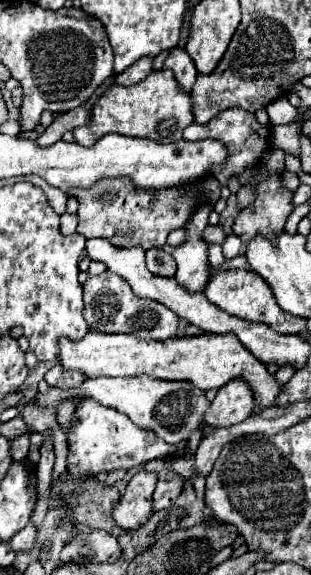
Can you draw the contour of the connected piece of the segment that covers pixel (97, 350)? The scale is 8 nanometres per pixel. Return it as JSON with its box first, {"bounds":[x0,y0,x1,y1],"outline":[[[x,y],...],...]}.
{"bounds":[59,331,283,409],"outline":[[[89,331],[85,339],[71,343],[69,339],[59,341],[59,359],[63,369],[83,371],[87,377],[137,377],[151,375],[165,381],[189,381],[201,391],[221,389],[231,379],[243,379],[253,391],[255,405],[259,409],[267,409],[277,405],[277,397],[283,391],[283,385],[277,383],[275,375],[267,371],[265,363],[259,363],[255,355],[251,355],[235,335],[215,335],[201,333],[195,337],[179,337],[171,339],[139,339],[133,335],[111,335]]]}

